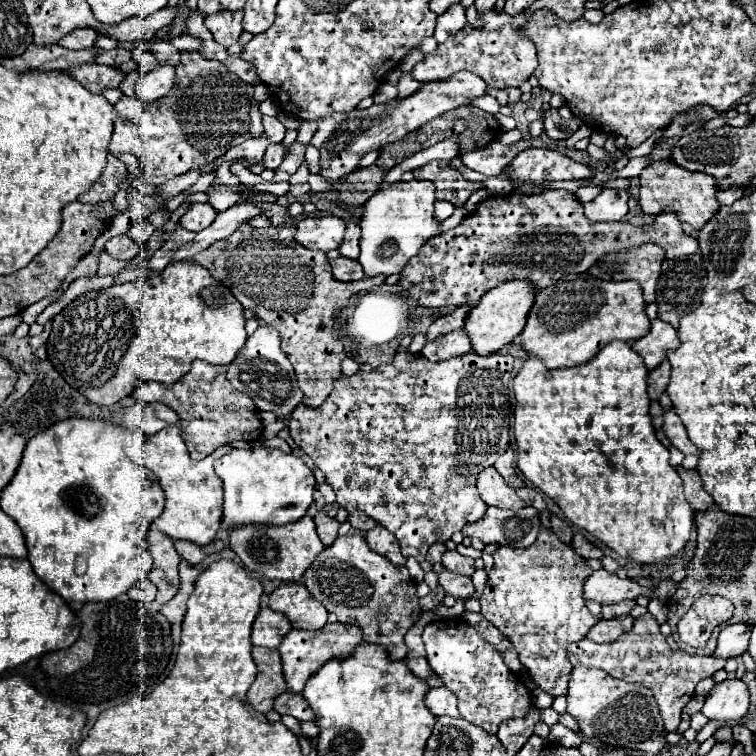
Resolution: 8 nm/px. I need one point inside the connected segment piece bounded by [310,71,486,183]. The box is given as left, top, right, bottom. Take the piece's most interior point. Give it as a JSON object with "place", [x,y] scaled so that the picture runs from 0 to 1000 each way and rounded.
{"place":[452,183]}

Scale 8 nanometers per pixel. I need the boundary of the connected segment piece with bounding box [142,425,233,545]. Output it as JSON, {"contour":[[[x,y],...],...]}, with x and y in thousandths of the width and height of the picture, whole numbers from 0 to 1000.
{"contour":[[[225,562],[193,583],[188,615],[209,631],[220,655],[220,673],[204,689],[206,700],[230,716],[246,713],[259,721],[278,721],[286,713],[294,692],[294,636],[283,626],[283,610],[307,594],[302,587],[294,589],[274,604],[272,612],[257,612],[246,599],[235,562]]]}

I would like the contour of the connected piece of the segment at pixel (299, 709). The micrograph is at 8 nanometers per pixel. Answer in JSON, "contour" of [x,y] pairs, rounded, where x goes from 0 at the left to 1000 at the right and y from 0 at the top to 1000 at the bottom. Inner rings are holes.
{"contour":[[[373,917],[365,927],[362,927],[362,940],[368,940],[370,946],[386,946],[394,954],[415,954],[418,946],[410,938],[407,927],[397,919],[397,917]]]}

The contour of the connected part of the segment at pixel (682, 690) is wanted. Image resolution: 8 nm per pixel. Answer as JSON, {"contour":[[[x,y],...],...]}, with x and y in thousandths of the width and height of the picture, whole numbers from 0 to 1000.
{"contour":[[[860,811],[839,819],[839,832],[828,835],[807,853],[791,853],[791,851],[783,851],[780,845],[767,845],[762,851],[754,851],[749,864],[757,880],[786,880],[786,882],[799,885],[810,896],[860,909],[873,933],[878,959],[889,970],[897,967],[902,938],[918,922],[918,911],[923,901],[942,896],[947,888],[958,885],[960,880],[960,872],[952,872],[952,869],[942,869],[942,866],[923,869],[902,858],[886,858],[881,851],[881,843],[873,837],[873,824]]]}

